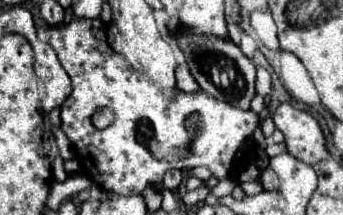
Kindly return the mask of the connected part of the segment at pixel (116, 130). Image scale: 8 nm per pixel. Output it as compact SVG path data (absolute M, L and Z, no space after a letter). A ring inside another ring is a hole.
M75 19L61 27L41 27L37 35L41 41L47 41L55 49L61 65L65 67L73 83L73 93L61 105L61 129L73 143L81 173L105 191L113 191L119 195L137 195L143 193L145 187L161 183L163 173L169 169L185 171L199 165L209 167L215 177L223 179L229 173L235 153L243 147L245 141L251 139L253 131L259 127L259 115L251 109L245 111L229 105L227 101L217 101L203 91L181 91L177 93L177 97L173 97L173 101L169 101L169 97L165 97L165 93L161 93L157 85L149 85L149 81L145 81L145 77L141 77L141 73L137 73L137 69L133 69L125 61L125 57L109 49L107 31L101 19ZM99 107L109 107L115 113L115 121L107 129L97 129L91 123L91 115Z

